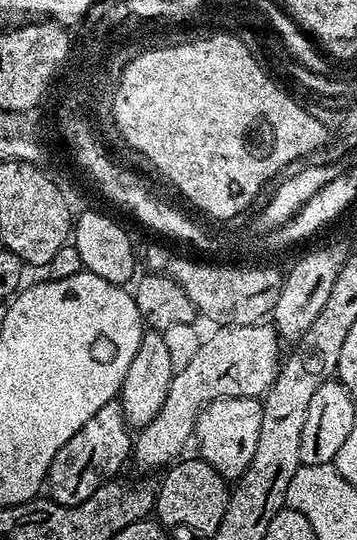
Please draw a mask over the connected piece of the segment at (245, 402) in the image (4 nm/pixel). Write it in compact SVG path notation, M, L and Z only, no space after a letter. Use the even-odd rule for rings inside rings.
M224 396L220 400L211 400L204 405L196 419L196 431L194 433L194 444L200 447L199 459L212 464L216 470L221 472L224 479L229 482L239 480L240 475L248 469L250 458L254 458L254 449L258 447L258 430L262 427L263 403L255 396Z

